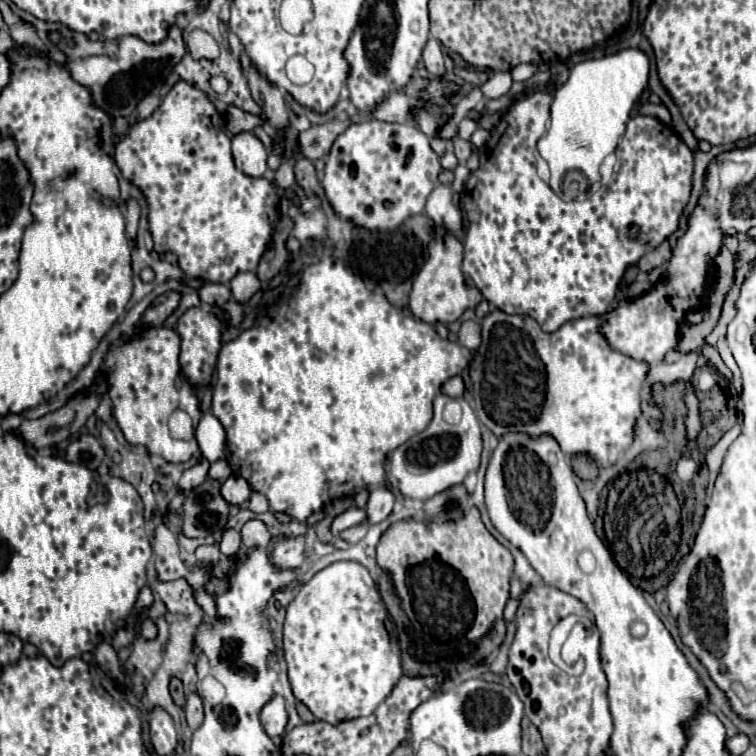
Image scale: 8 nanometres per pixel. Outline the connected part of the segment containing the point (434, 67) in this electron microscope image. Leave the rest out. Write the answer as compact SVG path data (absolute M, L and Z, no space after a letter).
M428 39L422 57L424 57L426 69L432 75L442 75L444 73L444 55L442 55L442 49L440 49L440 45L438 45L436 39Z

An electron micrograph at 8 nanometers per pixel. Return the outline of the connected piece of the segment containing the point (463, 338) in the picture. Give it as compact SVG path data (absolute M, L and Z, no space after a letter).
M464 321L462 329L458 333L458 341L460 341L460 345L464 345L470 351L478 349L478 345L480 345L480 325L476 321Z

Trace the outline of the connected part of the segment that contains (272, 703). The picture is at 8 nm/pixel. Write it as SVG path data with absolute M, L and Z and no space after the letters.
M274 695L260 711L260 723L264 727L264 731L270 737L280 737L284 735L286 723L288 723L288 715L284 709L284 699L280 695Z

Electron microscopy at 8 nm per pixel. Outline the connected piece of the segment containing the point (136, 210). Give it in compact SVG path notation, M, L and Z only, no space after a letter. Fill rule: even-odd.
M136 201L124 203L124 217L126 217L126 235L128 239L134 239L138 229L138 217L140 217L140 207Z

